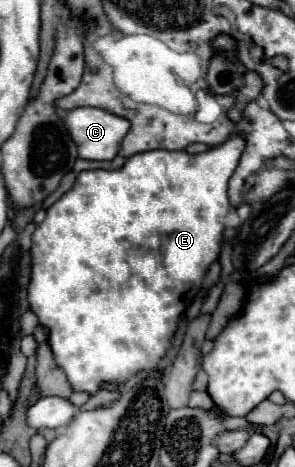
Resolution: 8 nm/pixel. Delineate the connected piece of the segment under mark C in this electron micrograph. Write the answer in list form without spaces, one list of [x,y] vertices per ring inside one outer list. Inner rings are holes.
[[[96,107],[72,109],[64,123],[78,145],[78,155],[92,161],[112,161],[130,129],[124,117],[116,117],[114,113]]]

